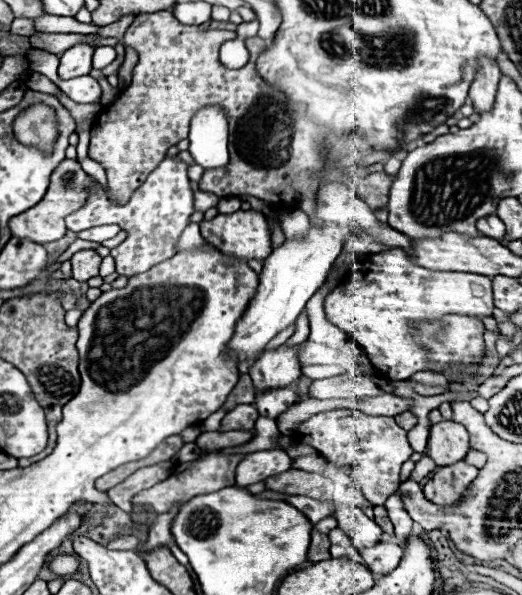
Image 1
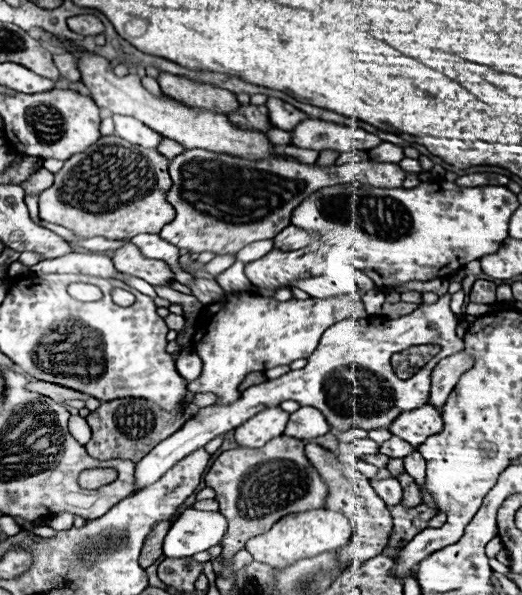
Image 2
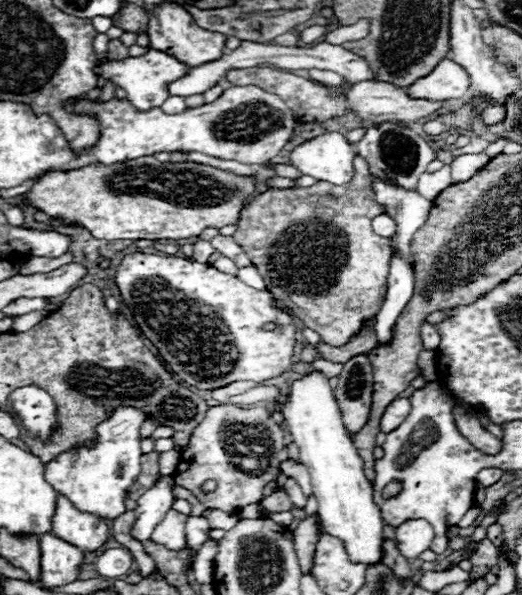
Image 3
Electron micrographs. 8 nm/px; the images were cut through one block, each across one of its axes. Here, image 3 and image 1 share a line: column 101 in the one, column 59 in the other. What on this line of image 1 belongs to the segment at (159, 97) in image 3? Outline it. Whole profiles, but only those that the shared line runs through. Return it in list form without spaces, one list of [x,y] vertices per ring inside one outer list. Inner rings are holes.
[[[88,44],[72,46],[60,58],[58,76],[62,80],[70,80],[70,78],[90,74],[90,70],[92,70],[92,54],[94,54],[94,46],[88,46]]]

